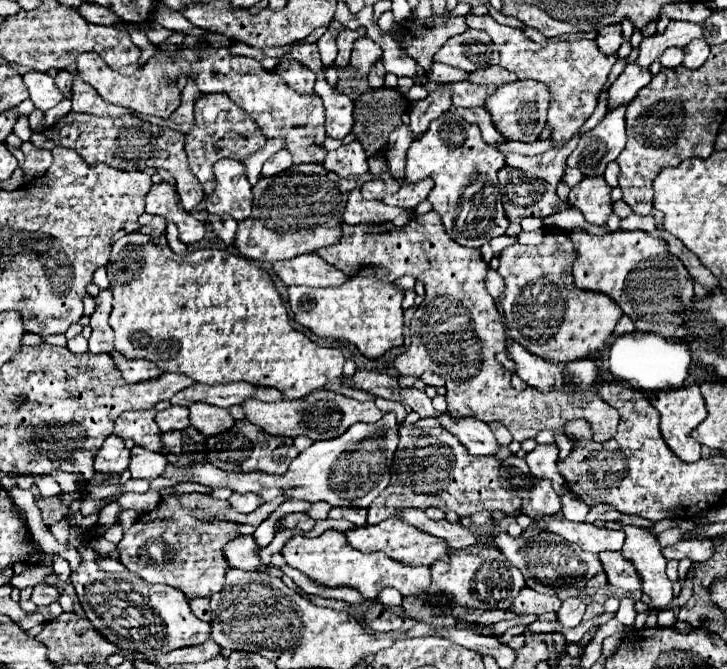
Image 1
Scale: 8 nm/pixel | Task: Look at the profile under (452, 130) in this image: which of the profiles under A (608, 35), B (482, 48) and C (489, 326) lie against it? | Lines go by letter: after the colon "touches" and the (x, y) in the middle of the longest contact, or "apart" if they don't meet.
A: apart
B: apart
C: touches (449, 234)

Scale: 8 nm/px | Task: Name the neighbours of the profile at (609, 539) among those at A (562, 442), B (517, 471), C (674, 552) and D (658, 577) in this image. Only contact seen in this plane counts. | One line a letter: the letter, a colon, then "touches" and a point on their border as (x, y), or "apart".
A: apart
B: touches (544, 515)
C: apart
D: touches (621, 531)

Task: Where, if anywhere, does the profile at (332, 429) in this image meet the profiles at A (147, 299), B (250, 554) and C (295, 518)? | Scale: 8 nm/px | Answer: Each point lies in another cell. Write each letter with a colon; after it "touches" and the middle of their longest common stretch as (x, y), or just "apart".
A: touches (304, 395)
B: apart
C: apart

